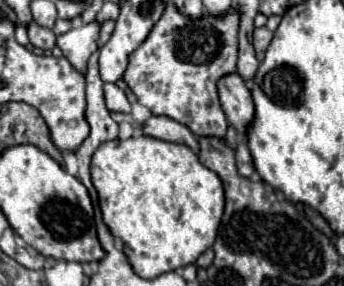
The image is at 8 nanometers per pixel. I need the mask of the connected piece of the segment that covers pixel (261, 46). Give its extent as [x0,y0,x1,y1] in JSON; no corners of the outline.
[253,27,273,61]

